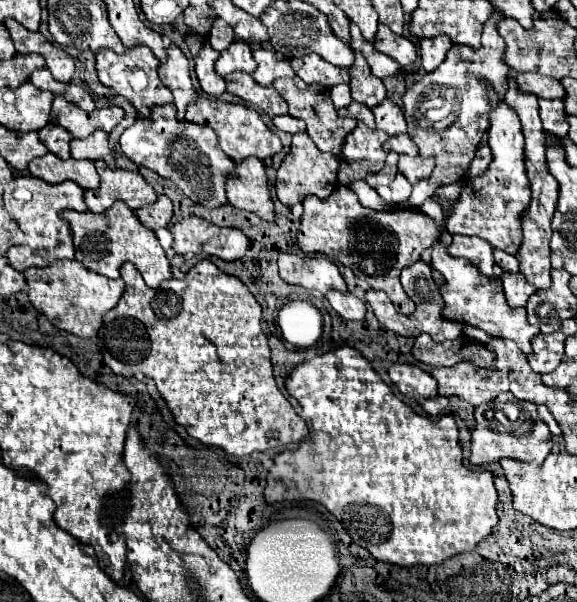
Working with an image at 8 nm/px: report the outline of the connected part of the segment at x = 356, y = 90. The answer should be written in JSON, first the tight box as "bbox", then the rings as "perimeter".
{"bbox":[349,52,385,108],"perimeter":[[[355,52],[355,64],[349,70],[351,72],[351,96],[353,100],[373,108],[377,106],[381,100],[385,100],[385,86],[383,82],[373,76],[373,72],[369,70],[369,64],[365,62],[361,52]]]}

